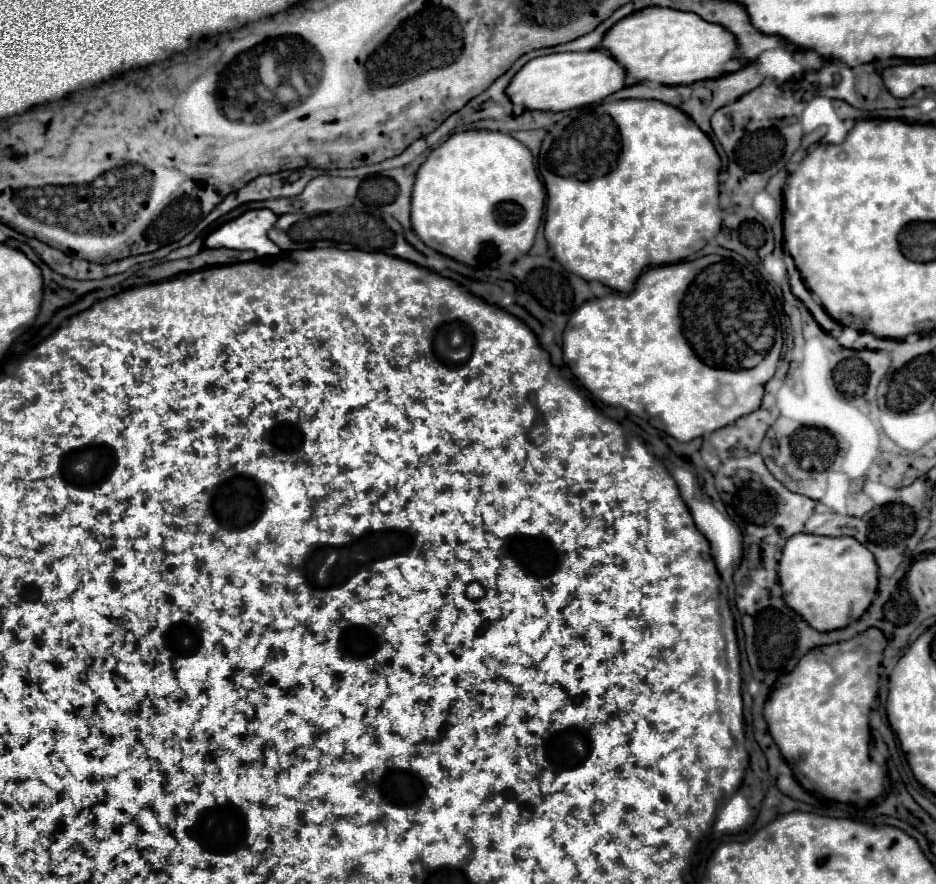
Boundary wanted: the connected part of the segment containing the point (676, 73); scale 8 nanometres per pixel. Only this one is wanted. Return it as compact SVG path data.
M646 7L618 21L606 33L600 49L626 67L630 83L652 81L662 85L690 85L724 75L724 65L736 57L738 41L724 25L708 23L692 11Z

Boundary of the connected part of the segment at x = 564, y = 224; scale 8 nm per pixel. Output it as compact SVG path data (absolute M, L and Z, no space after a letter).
M622 99L622 101L604 101L598 105L588 105L582 109L570 111L562 121L552 125L548 129L548 135L542 141L542 149L538 155L538 173L546 185L548 191L548 205L546 205L546 221L544 221L544 235L554 251L554 259L566 269L572 271L574 275L586 279L586 281L600 281L606 287L620 291L620 293L630 293L634 289L634 283L638 275L652 265L666 265L666 263L676 263L682 259L692 257L696 251L700 251L710 239L716 237L722 225L722 209L718 205L718 173L720 173L720 157L710 141L710 137L692 123L684 111L678 107L672 107L668 103L660 101L644 101L644 99Z

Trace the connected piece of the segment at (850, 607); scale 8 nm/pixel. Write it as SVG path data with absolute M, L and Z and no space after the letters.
M798 533L784 545L778 563L784 601L816 631L834 631L860 619L878 587L874 555L854 537L824 537Z

